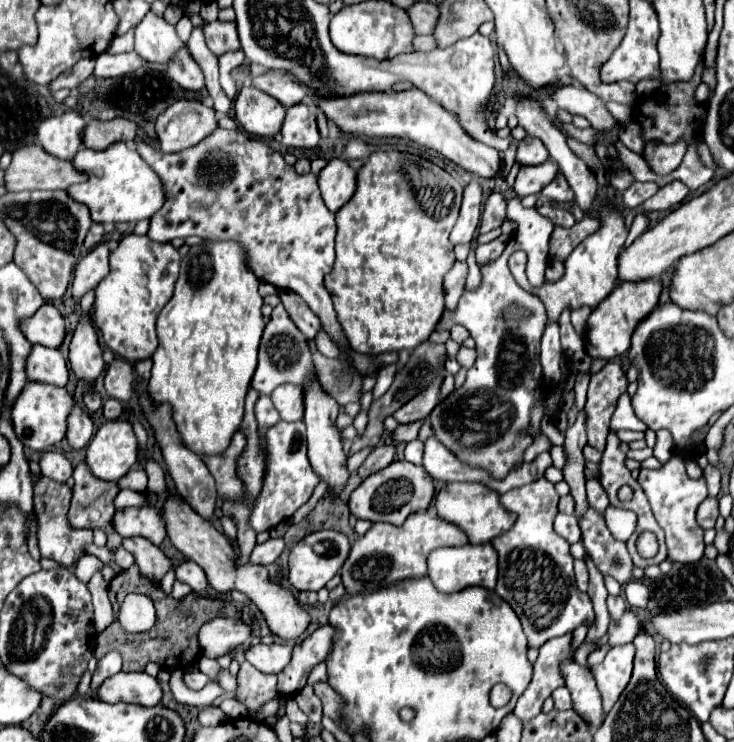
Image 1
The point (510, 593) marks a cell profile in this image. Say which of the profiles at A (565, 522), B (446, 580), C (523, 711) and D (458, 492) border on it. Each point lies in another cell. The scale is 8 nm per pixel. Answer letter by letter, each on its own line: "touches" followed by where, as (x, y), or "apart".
A: touches (557, 532)
B: touches (497, 564)
C: touches (555, 637)
D: touches (505, 511)

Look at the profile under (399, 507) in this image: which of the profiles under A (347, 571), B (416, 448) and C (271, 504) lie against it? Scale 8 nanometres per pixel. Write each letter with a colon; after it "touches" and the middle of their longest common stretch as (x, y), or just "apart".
A: touches (403, 522)
B: touches (412, 463)
C: apart

